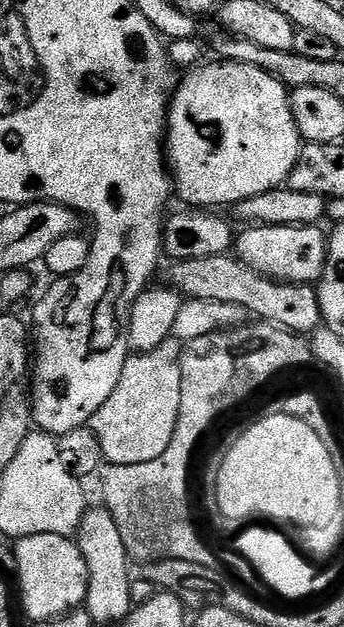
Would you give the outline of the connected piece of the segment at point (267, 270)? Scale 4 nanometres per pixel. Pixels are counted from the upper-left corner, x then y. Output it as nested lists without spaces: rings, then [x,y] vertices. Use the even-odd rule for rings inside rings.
[[[321,225],[316,226],[256,226],[249,228],[237,235],[236,257],[239,262],[248,268],[260,272],[265,278],[274,278],[278,282],[300,282],[303,284],[317,283],[324,272],[326,263],[327,231]]]

